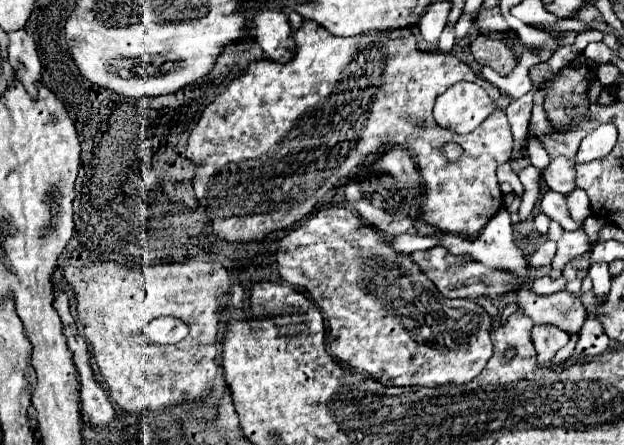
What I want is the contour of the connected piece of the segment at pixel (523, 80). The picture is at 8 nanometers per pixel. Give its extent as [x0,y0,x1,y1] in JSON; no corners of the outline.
[479,66,531,98]

